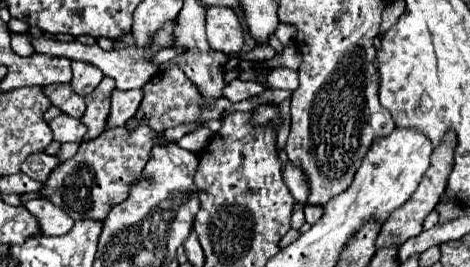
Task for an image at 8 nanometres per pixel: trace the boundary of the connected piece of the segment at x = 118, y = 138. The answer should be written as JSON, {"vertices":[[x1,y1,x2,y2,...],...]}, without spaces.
{"vertices":[[145,124,137,126,137,130,127,130,125,126,105,130,99,138,81,142,77,154,51,172,41,194,55,206,63,208,73,220,103,222,113,206,129,198,133,182,143,176,141,172,151,158,153,146,165,144,167,142,161,138,161,132,155,132]]}

